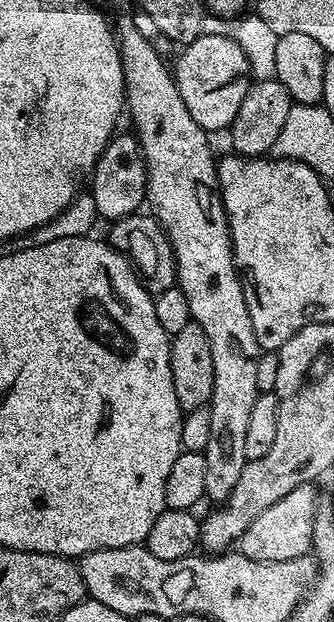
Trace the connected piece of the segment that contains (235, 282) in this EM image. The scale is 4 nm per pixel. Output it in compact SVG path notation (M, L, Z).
M117 17L113 20L113 31L123 63L125 112L128 117L131 115L130 127L139 139L147 167L145 204L167 233L171 249L175 251L177 286L189 302L192 321L205 330L209 350L213 353L213 394L209 405L213 426L209 429L209 446L205 453L205 490L208 501L225 502L233 494L233 486L237 486L237 478L241 478L241 470L248 461L245 434L249 431L253 402L261 391L261 349L257 334L253 334L249 306L245 306L241 273L231 253L231 228L227 225L223 196L219 193L217 156L211 153L208 133L193 122L193 114L189 114L181 99L181 90L177 90L169 64L135 25L134 18Z

